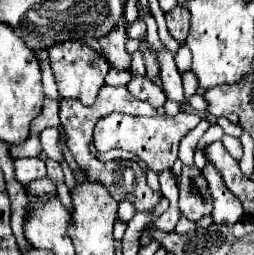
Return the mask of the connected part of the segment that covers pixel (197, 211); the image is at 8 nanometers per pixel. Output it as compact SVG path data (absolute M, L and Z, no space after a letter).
M183 165L179 177L179 207L183 217L189 221L199 221L213 211L213 199L207 189L207 181L195 165Z

